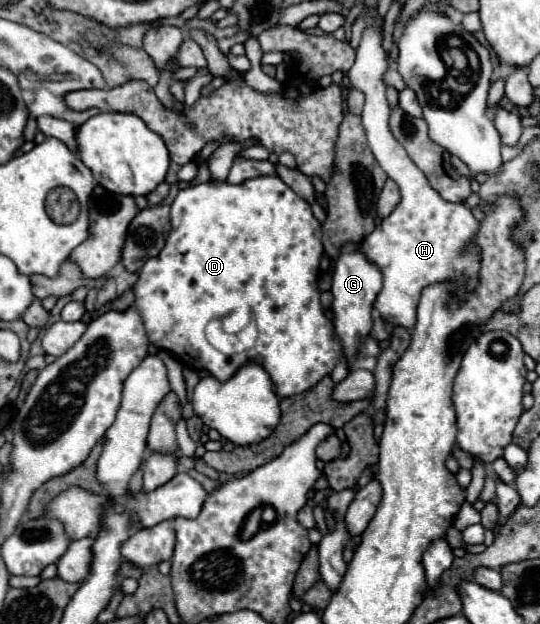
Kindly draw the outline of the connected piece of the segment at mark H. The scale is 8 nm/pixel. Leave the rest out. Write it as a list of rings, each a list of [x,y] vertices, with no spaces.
[[[369,26],[365,30],[363,40],[357,48],[355,64],[351,66],[347,76],[357,90],[365,92],[363,126],[367,132],[367,142],[379,166],[399,186],[401,202],[361,242],[361,252],[383,274],[383,288],[377,294],[375,308],[393,326],[405,326],[411,330],[415,326],[419,296],[425,286],[435,282],[445,282],[451,278],[465,278],[469,280],[469,288],[475,286],[479,256],[475,248],[471,248],[467,254],[463,254],[463,250],[473,240],[479,222],[475,220],[471,210],[465,208],[465,204],[453,204],[443,200],[431,188],[425,174],[407,156],[405,148],[393,138],[389,130],[391,108],[385,100],[385,84],[383,84],[383,72],[387,70],[387,62],[385,62],[385,50],[381,46],[381,40],[383,36],[375,26]]]

